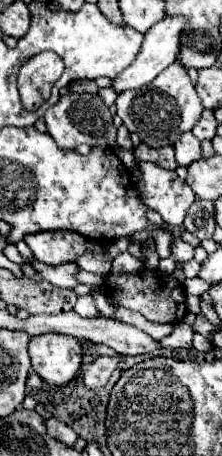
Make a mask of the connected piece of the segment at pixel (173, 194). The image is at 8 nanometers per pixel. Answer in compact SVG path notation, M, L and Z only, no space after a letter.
M141 162L141 180L137 184L139 198L147 208L153 208L171 226L181 226L185 212L195 202L195 194L175 170L159 168L151 162Z

